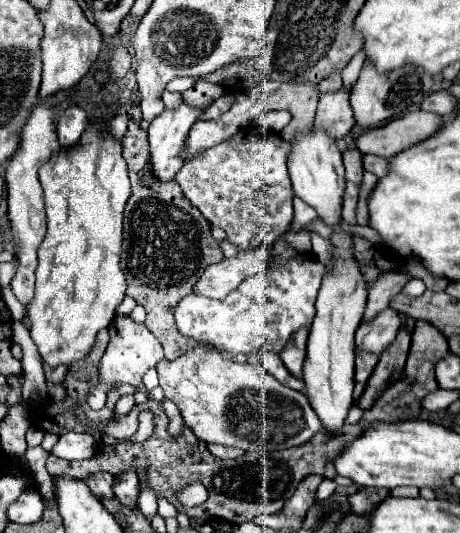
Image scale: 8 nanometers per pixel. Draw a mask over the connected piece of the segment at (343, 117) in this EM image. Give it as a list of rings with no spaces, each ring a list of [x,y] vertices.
[[[340,88],[340,92],[336,94],[324,94],[318,102],[314,126],[324,128],[324,132],[328,132],[328,136],[332,136],[332,140],[336,142],[354,128],[354,116],[348,96],[350,90]]]

